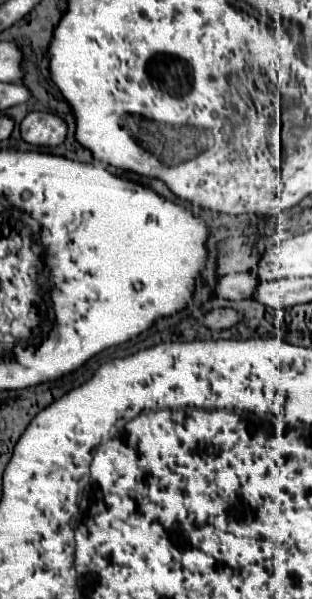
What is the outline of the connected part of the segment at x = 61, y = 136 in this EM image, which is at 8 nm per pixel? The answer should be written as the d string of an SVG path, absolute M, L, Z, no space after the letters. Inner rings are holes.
M31 112L21 122L21 136L35 146L59 146L67 136L67 122L49 112Z

